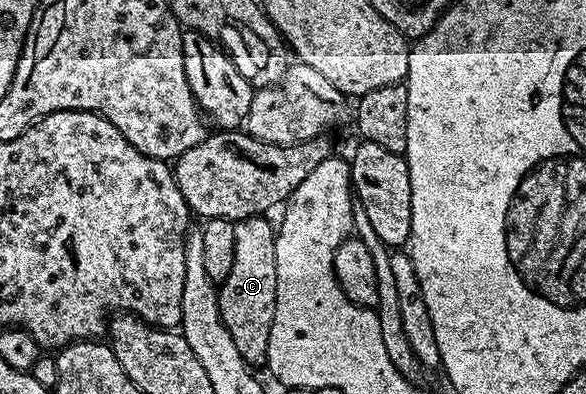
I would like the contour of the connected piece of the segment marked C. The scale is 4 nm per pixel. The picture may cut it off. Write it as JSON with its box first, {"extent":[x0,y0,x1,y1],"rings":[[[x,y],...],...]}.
{"extent":[217,215,276,367],"rings":[[[266,215],[235,221],[235,258],[228,278],[219,284],[217,302],[228,333],[252,367],[265,364],[276,311],[276,225]]]}

